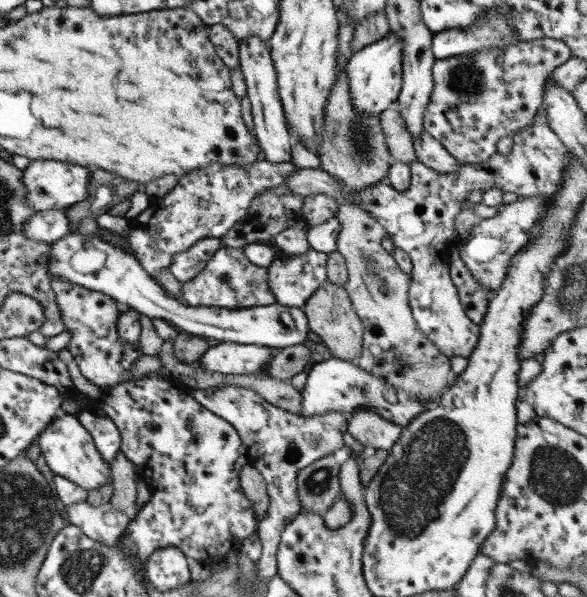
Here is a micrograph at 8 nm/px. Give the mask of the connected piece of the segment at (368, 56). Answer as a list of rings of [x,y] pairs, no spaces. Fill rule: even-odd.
[[[390,30],[383,37],[352,53],[344,65],[349,98],[357,114],[379,116],[397,100],[402,82],[401,42]]]

